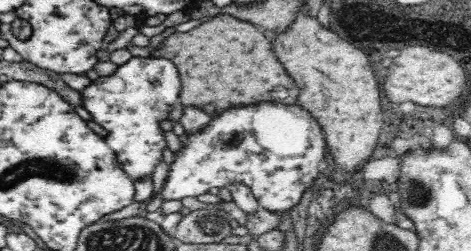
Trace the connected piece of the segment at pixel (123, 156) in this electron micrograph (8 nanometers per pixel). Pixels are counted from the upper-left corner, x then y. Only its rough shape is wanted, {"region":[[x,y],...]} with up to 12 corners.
{"region":[[133,56],[81,91],[134,182],[152,176],[181,80]]}

